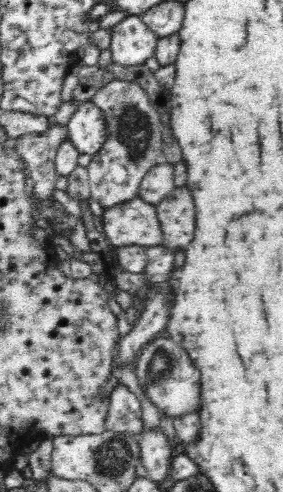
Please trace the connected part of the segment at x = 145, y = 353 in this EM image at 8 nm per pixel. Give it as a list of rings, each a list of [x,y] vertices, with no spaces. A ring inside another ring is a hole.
[[[162,334],[144,345],[136,357],[135,368],[132,370],[137,383],[143,386],[145,397],[149,403],[157,407],[158,412],[167,419],[179,419],[185,415],[201,413],[201,370],[173,338]]]

